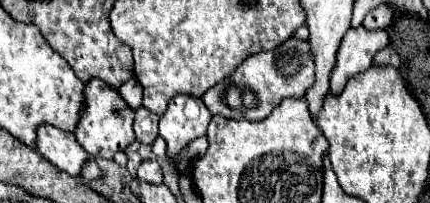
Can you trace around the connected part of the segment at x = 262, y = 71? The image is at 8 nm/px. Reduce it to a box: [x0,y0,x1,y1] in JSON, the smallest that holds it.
[203,37,315,119]

